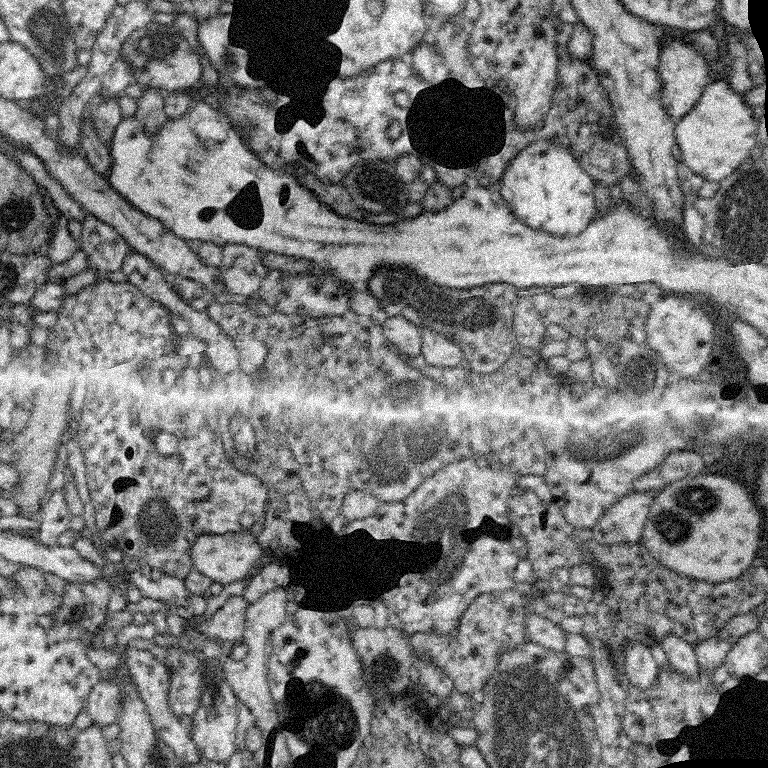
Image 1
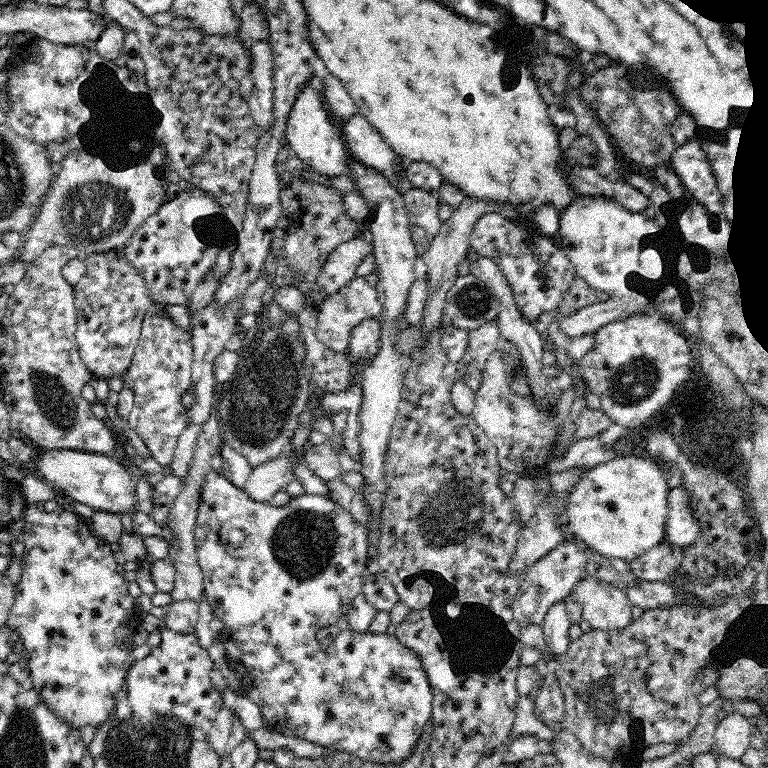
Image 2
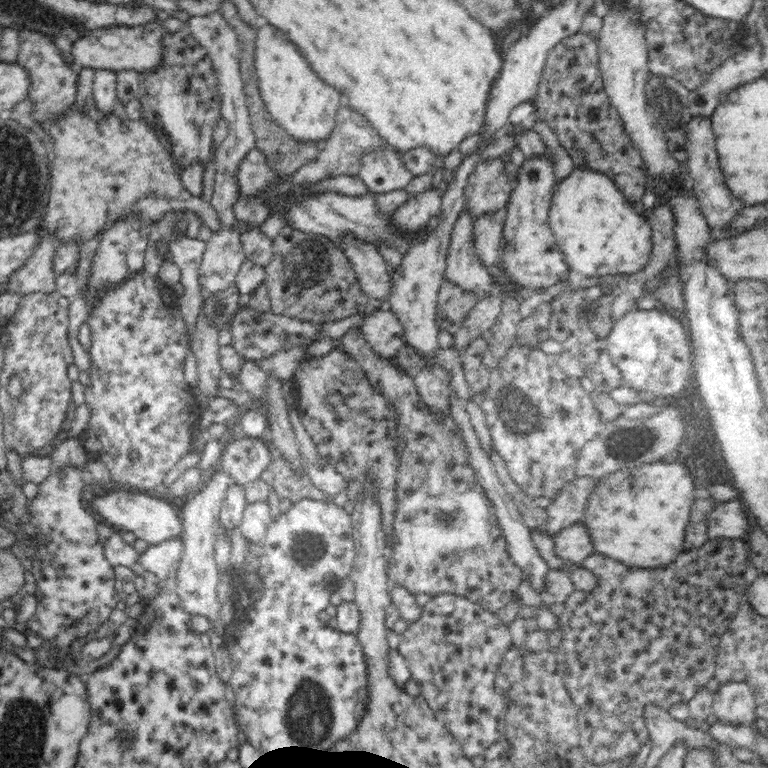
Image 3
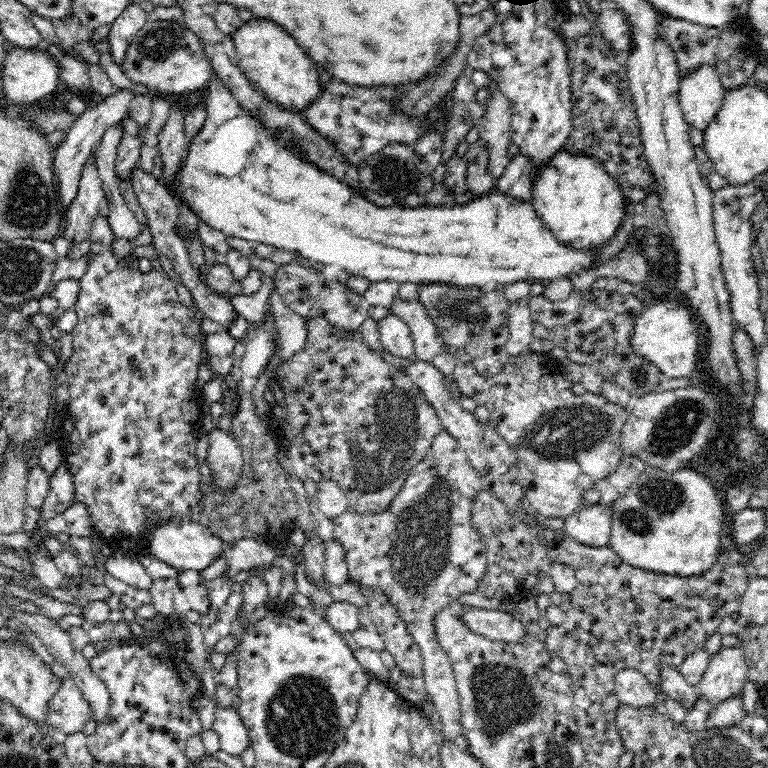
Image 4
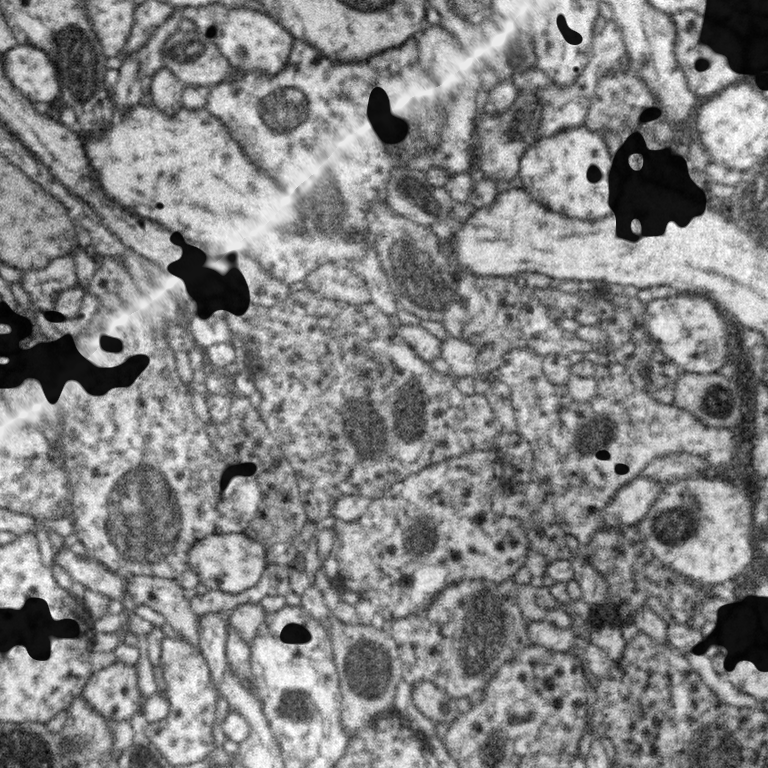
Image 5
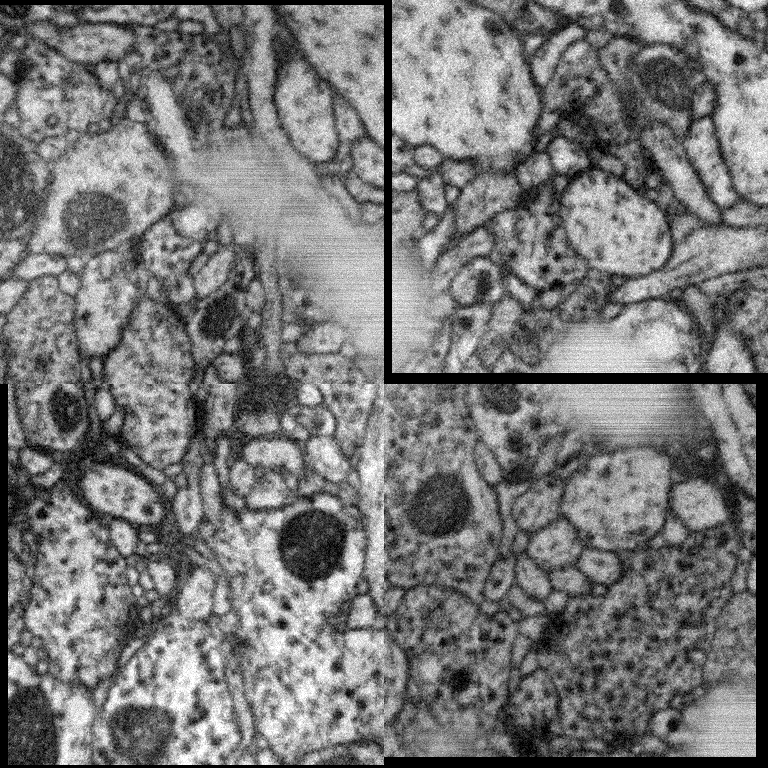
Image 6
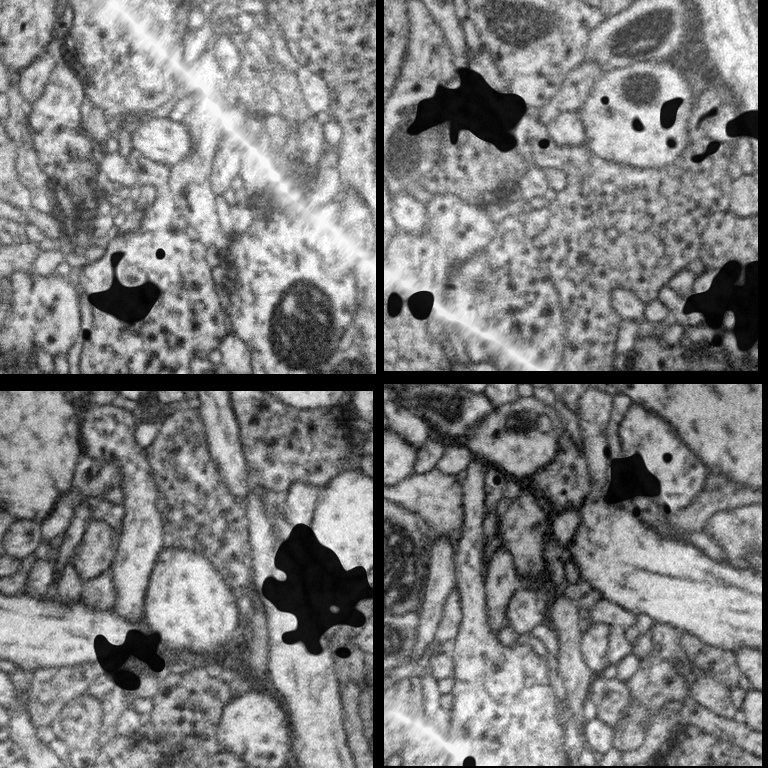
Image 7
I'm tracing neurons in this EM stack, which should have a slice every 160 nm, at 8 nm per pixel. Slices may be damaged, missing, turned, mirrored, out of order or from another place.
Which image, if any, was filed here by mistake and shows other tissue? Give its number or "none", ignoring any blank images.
none

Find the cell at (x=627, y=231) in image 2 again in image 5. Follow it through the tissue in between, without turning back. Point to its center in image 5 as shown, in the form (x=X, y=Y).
(x=572, y=172)

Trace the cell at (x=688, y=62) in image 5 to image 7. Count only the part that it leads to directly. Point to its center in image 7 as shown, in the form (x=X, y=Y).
(x=301, y=499)

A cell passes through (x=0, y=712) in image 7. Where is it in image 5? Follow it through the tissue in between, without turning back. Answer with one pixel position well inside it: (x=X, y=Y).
(x=430, y=349)

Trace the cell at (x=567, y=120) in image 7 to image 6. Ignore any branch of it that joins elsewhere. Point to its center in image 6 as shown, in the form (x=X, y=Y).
(x=558, y=546)

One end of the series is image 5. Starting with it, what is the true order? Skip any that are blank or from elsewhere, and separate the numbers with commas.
5, 1, 4, 7, 3, 6, 2

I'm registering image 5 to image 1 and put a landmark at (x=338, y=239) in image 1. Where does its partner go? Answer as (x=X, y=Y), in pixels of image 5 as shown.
(x=367, y=231)

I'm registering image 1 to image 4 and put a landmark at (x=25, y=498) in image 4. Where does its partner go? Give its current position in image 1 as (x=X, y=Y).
(x=47, y=496)

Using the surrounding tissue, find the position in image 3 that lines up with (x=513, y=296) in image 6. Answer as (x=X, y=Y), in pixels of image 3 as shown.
(x=505, y=307)

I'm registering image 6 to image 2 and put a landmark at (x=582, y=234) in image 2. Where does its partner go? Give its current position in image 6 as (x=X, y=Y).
(x=590, y=223)

